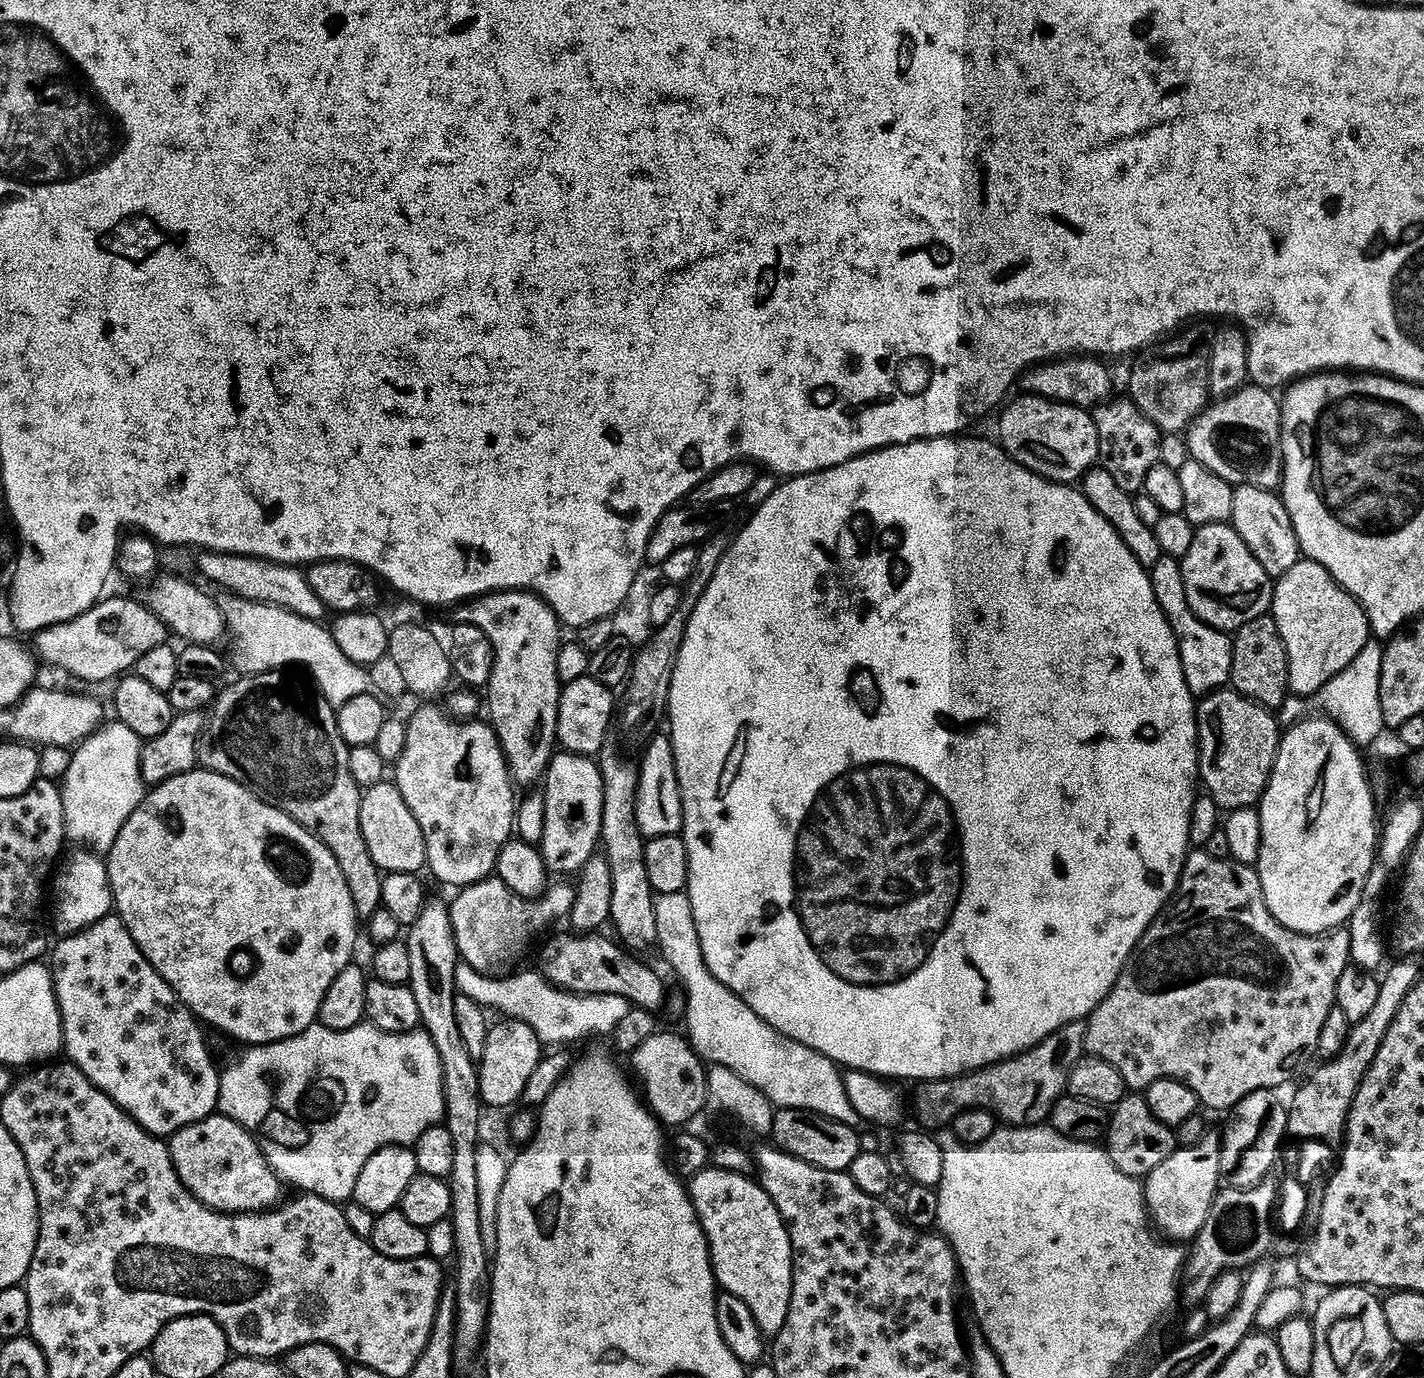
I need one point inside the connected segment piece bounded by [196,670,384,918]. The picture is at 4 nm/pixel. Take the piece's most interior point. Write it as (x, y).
(270, 736)

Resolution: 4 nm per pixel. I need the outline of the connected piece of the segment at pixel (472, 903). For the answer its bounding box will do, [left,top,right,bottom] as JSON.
[449,878,576,973]

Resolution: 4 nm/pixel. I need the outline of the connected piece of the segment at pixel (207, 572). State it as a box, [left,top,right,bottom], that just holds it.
[198,551,326,621]

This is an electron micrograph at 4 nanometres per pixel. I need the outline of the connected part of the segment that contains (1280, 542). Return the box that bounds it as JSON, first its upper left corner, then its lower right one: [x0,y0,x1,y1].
[1230,485,1302,578]

